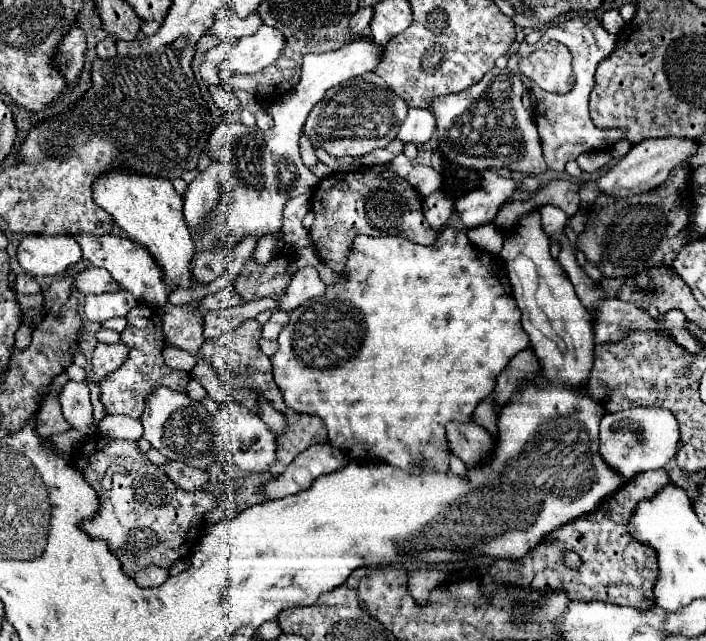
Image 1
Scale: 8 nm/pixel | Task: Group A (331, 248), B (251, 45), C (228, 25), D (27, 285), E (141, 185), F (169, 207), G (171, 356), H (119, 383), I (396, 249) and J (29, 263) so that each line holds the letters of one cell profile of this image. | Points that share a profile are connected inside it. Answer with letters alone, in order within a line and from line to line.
A
B
C
D
E F
G
H
I
J

